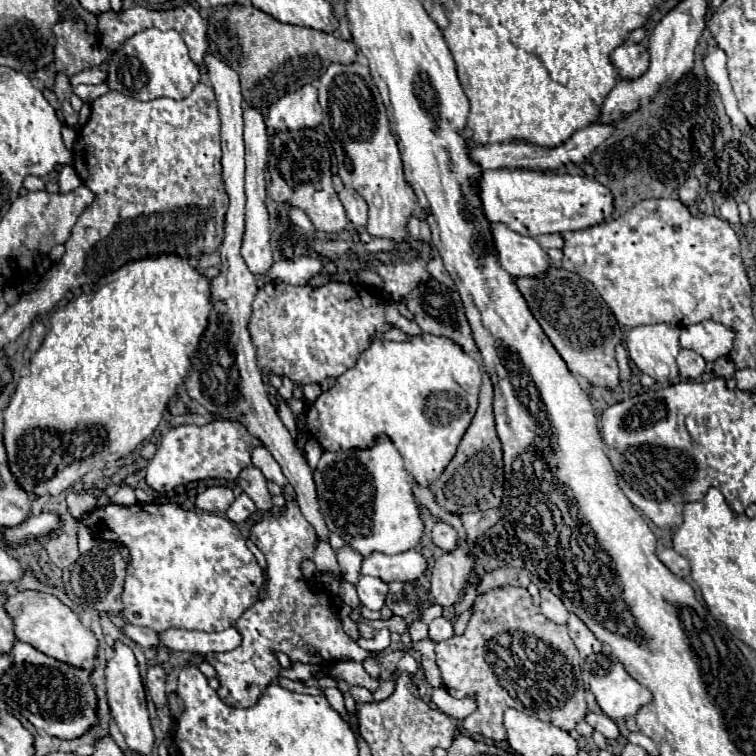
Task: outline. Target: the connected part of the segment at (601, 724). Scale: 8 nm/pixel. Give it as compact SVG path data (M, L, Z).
M588 712L588 714L586 714L586 722L588 722L590 726L594 726L598 732L602 732L602 734L604 734L606 738L610 738L610 740L614 740L614 738L620 736L618 726L616 726L614 720L608 718L606 714L594 714L594 712Z

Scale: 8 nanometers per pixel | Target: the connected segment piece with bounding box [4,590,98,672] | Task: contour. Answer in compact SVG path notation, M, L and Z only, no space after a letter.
M22 590L14 596L8 596L4 604L8 616L14 620L14 632L20 642L26 642L40 650L42 654L48 654L50 658L56 658L60 662L66 662L70 666L76 666L80 670L94 670L94 660L98 652L98 640L90 628L86 628L78 614L62 604L54 594L44 594L36 590Z

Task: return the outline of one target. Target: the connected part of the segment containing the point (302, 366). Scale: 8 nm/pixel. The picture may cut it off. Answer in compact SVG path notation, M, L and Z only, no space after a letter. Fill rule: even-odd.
M266 280L252 304L248 332L256 348L256 360L262 376L270 372L288 376L294 384L320 384L324 378L338 378L356 364L356 358L372 344L378 332L392 330L384 316L384 296L374 290L358 288L346 282L328 282L322 286L292 286Z

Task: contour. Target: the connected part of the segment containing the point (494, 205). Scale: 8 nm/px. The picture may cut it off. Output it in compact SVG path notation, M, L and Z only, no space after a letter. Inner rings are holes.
M502 168L484 170L478 178L476 188L482 214L488 222L502 222L514 232L532 238L540 234L562 234L568 230L582 230L602 222L614 212L610 190L584 176Z

